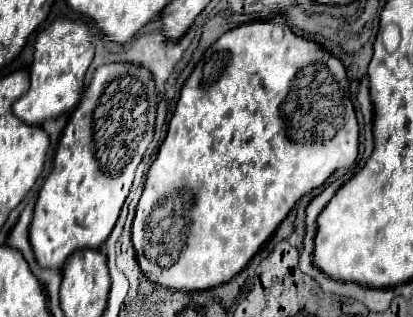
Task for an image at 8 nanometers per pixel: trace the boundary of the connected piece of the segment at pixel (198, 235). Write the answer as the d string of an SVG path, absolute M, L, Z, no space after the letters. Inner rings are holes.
M279 18L267 22L247 22L227 30L217 42L213 42L207 48L207 52L191 72L191 76L187 78L185 86L181 88L181 96L175 114L169 122L167 136L157 152L157 158L149 168L141 200L137 204L137 214L133 220L133 246L143 274L153 284L161 284L165 288L185 290L185 292L209 290L229 282L235 274L239 274L247 266L247 262L277 230L277 226L283 222L283 218L291 212L291 208L297 204L297 200L303 194L321 186L337 168L353 166L353 162L357 160L357 144L359 144L359 124L349 98L349 80L343 64L333 54L329 54L327 50L323 50L319 44L311 40L295 36L291 28Z

